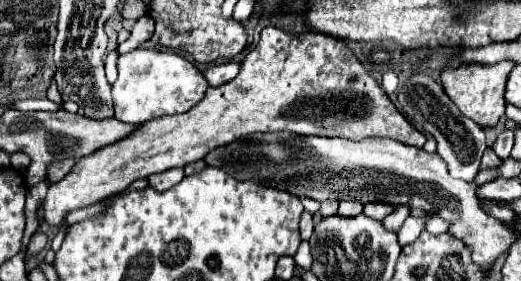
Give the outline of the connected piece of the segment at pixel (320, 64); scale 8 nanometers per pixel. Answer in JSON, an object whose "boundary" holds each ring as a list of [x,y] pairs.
{"boundary":[[[264,28],[260,34],[258,46],[248,52],[244,62],[240,62],[240,72],[228,84],[218,88],[208,88],[202,102],[198,102],[190,112],[178,116],[162,116],[140,124],[126,138],[100,148],[98,152],[76,160],[72,172],[64,176],[60,182],[48,188],[48,196],[44,202],[44,220],[50,226],[58,226],[64,222],[66,212],[76,208],[86,208],[126,190],[134,180],[148,178],[150,174],[164,172],[170,168],[182,168],[190,162],[202,160],[214,148],[232,144],[240,138],[246,138],[256,132],[280,132],[288,130],[294,134],[306,136],[340,136],[348,140],[364,140],[364,138],[392,138],[396,142],[422,148],[426,136],[420,134],[390,102],[378,82],[364,70],[352,50],[338,38],[326,36],[320,32],[308,32],[300,38],[294,38],[278,28]]]}

